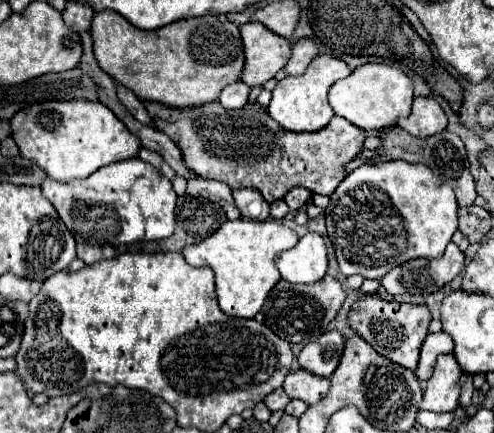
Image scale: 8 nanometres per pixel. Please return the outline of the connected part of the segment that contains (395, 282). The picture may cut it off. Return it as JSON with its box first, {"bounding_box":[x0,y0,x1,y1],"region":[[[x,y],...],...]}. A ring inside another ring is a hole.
{"bounding_box":[380,242,464,294],"region":[[[450,242],[440,258],[416,258],[394,266],[380,284],[388,294],[432,294],[450,284],[464,268],[464,254]]]}

